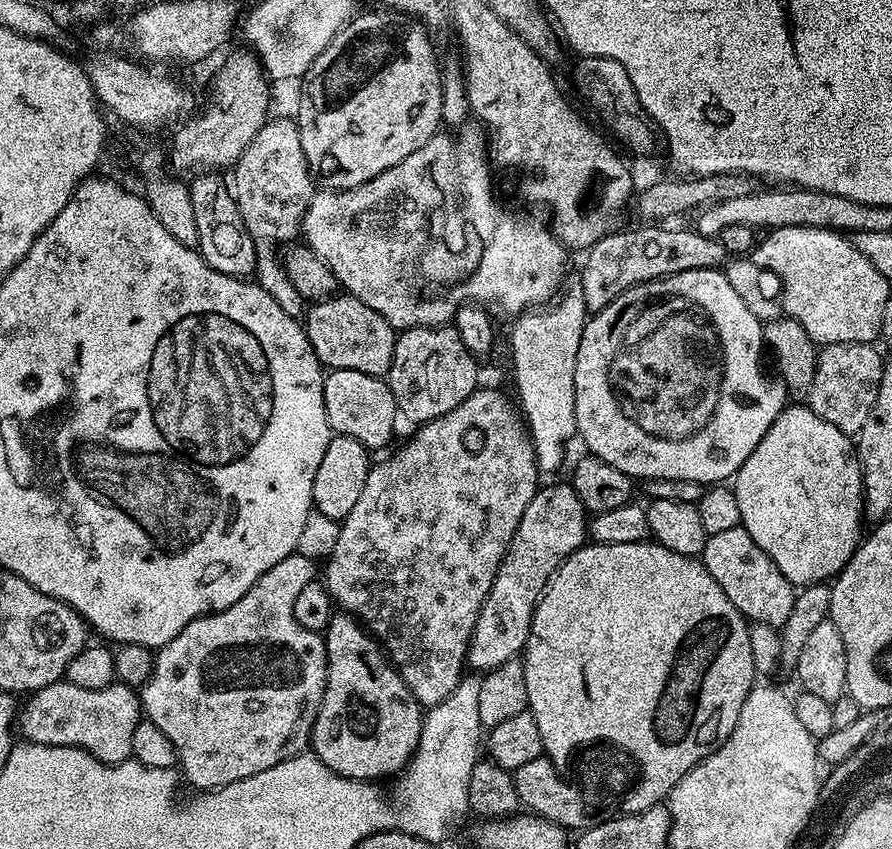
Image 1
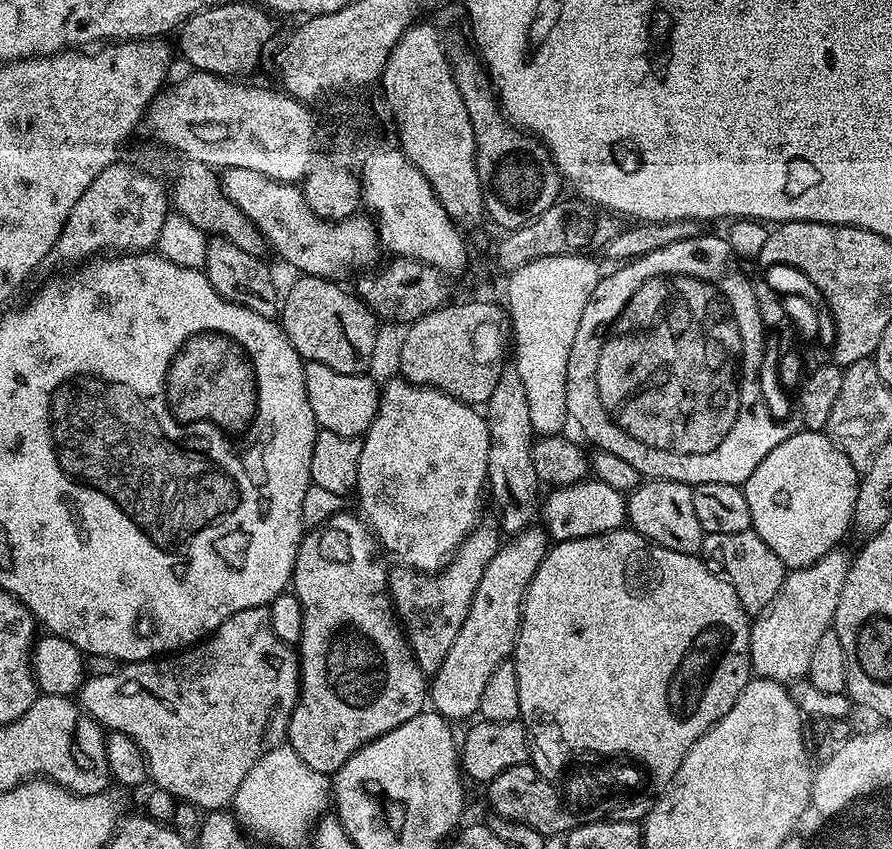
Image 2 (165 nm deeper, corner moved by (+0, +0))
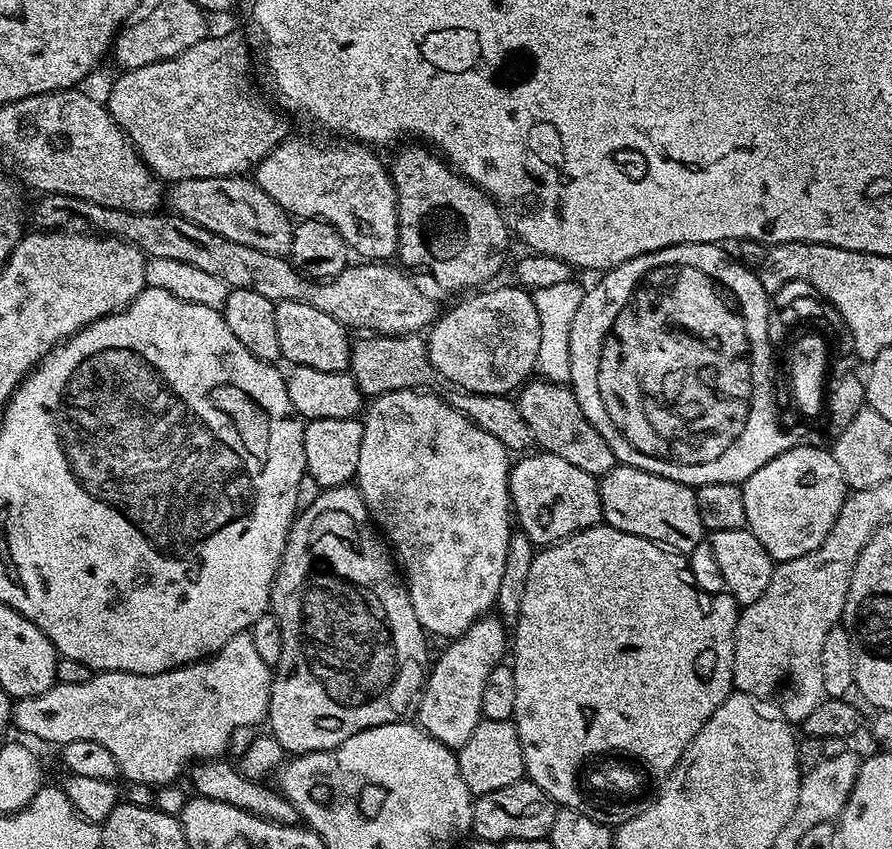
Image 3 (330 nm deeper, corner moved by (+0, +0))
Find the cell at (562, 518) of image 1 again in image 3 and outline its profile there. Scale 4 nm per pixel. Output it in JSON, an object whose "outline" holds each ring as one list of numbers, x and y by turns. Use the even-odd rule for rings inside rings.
{"outline":[[489,614,474,621,461,636,455,637,449,644,452,645,437,660,435,657,427,673,414,716,417,716,415,719,419,727,430,734,430,738,442,742,442,746,458,750,466,746,470,734,474,734,474,726,480,724,482,689,486,687,486,678,490,678,494,666,505,659,510,648,510,636,499,615]]}

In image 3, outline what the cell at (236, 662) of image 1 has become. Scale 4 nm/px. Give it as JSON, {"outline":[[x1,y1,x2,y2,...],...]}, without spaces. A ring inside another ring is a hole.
{"outline":[[239,632,214,655,162,674,96,672,90,682,75,686,55,684,46,690,46,694,32,696,29,700,16,700,14,724,22,731,57,746,75,740,102,742,102,746,114,754,121,777,125,776,136,784,175,785,179,776,183,777,197,762,223,757,232,735,239,728,252,728,267,717,272,674,273,669,262,662,251,635]]}

